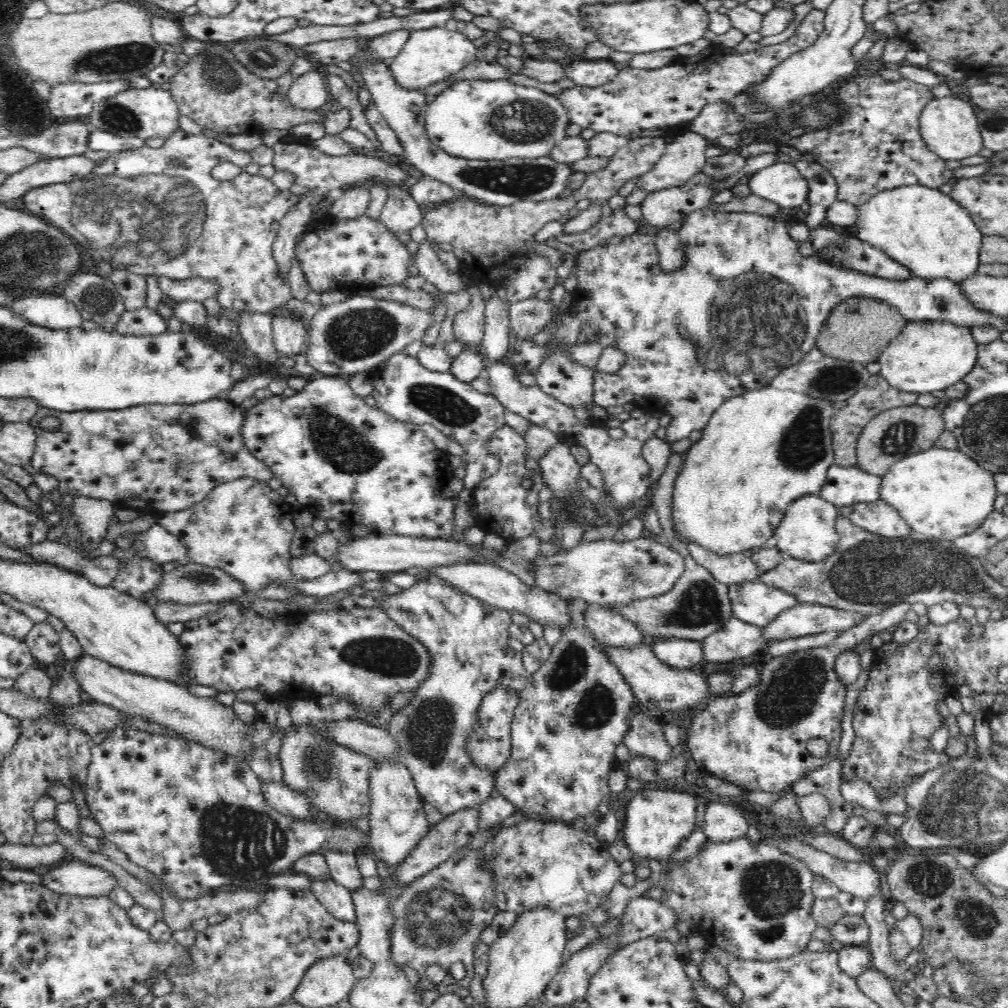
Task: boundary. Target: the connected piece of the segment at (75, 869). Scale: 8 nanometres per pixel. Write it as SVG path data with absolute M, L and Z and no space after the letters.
M68 860L42 875L41 883L54 892L70 896L102 896L116 886L110 873L80 861Z

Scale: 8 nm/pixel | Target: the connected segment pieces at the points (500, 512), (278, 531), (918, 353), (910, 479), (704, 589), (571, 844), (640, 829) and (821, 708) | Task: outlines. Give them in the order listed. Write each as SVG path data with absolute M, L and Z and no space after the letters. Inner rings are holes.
M504 423L498 427L487 440L483 441L483 451L494 455L494 473L487 473L472 488L469 508L474 510L474 524L482 529L484 534L494 533L507 543L512 540L520 540L526 536L534 536L539 543L549 542L552 544L554 536L560 536L560 525L555 524L555 518L542 519L538 513L540 490L543 488L544 480L541 476L524 466L525 454L528 452L525 438L516 428ZM524 480L530 480L530 488L524 488Z
M238 476L212 488L206 498L186 510L164 513L157 523L181 537L189 548L190 562L225 569L245 585L245 590L257 591L269 581L296 586L306 595L317 597L348 592L354 586L362 586L360 571L340 568L324 575L321 581L296 583L290 577L288 555L290 540L294 536L295 509L278 490L273 490L265 480L254 476Z
M910 321L879 353L880 374L892 388L917 395L945 390L964 380L977 363L977 342L971 329L942 321Z
M934 446L920 452L910 453L894 460L878 480L878 496L890 504L913 528L918 537L932 536L947 541L974 532L993 510L996 497L993 473L982 468L973 458L959 449Z
M678 535L663 539L673 550L684 556L685 571L674 586L658 596L635 597L625 602L610 602L610 604L606 602L601 606L632 622L648 638L657 636L701 642L706 635L722 628L722 624L732 616L730 599L726 595L727 585L716 580L707 568L694 560L687 548L686 540Z
M524 819L514 826L499 829L480 846L478 870L490 875L491 906L497 911L513 912L517 916L541 909L550 910L566 919L569 916L584 918L602 906L606 896L620 883L624 874L620 862L612 856L608 847L594 830L568 823Z
M645 785L636 796L632 797L625 808L624 842L627 847L646 859L662 860L669 856L697 828L696 797L678 788Z
M912 602L888 606L878 614L862 619L857 625L840 633L832 644L822 648L800 650L792 656L778 656L770 660L762 672L762 680L758 686L744 690L740 694L727 694L714 699L708 708L692 713L693 726L687 733L685 745L701 770L716 777L739 785L746 790L760 790L778 793L792 786L794 782L806 777L806 774L820 768L824 762L832 760L840 744L841 721L845 706L845 687L838 681L834 673L834 658L843 651L852 650L855 645L870 640L872 636L883 630L892 630L904 620L906 612L912 610ZM822 738L828 744L824 756L814 756L808 750L808 741Z

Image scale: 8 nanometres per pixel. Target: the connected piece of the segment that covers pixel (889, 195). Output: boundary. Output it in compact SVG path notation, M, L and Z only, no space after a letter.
M903 185L872 196L865 204L860 204L857 210L857 238L861 242L882 249L892 260L907 266L914 276L963 281L978 273L983 235L966 209L940 190L921 185Z

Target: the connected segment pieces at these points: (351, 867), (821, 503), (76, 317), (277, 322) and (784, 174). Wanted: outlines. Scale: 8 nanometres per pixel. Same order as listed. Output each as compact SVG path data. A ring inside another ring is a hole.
M326 853L331 878L350 892L365 886L364 876L356 866L355 853Z
M806 493L795 497L786 506L782 520L774 526L771 543L788 557L801 557L802 560L822 560L830 552L834 552L838 533L834 528L834 518L837 516L837 505L824 500L820 495Z
M62 295L26 296L22 300L16 300L10 308L28 321L48 328L78 328L83 322L78 308Z
M274 315L271 325L273 341L279 356L294 359L306 346L305 324L288 315Z
M776 162L746 177L750 192L763 200L774 202L779 209L794 209L807 200L808 188L794 165Z

